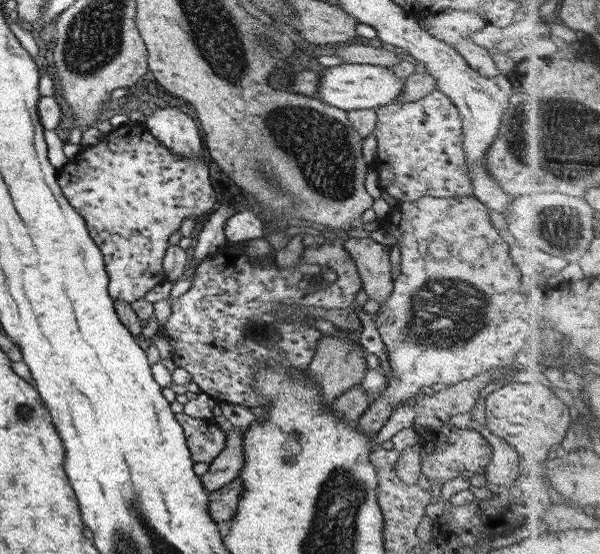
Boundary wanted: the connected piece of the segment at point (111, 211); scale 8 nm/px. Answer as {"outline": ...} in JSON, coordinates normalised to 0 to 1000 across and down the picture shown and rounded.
{"outline":[[[208,222],[198,231],[185,233],[170,245],[167,258],[133,269],[130,278],[117,285],[105,300],[100,300],[95,310],[93,332],[100,338],[110,363],[122,372],[123,381],[140,397],[150,431],[170,458],[173,486],[180,495],[180,532],[188,542],[202,540],[213,549],[228,540],[237,540],[257,514],[280,505],[270,489],[272,460],[280,442],[280,428],[302,408],[303,397],[307,394],[338,395],[358,377],[355,370],[360,366],[360,359],[357,359],[357,345],[353,345],[347,323],[347,300],[343,300],[337,283],[325,283],[325,287],[295,283],[295,280],[283,276],[265,255],[260,255],[260,249],[253,247],[253,242],[238,224]]]}

